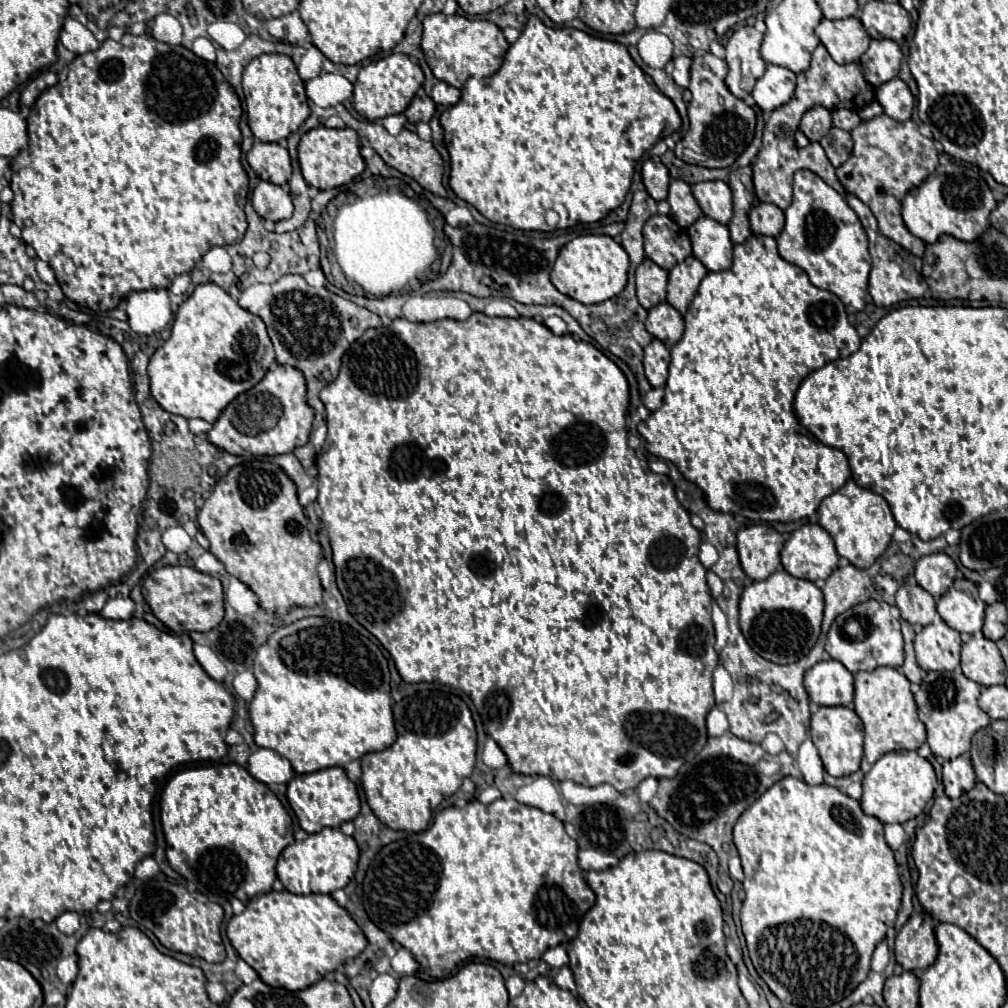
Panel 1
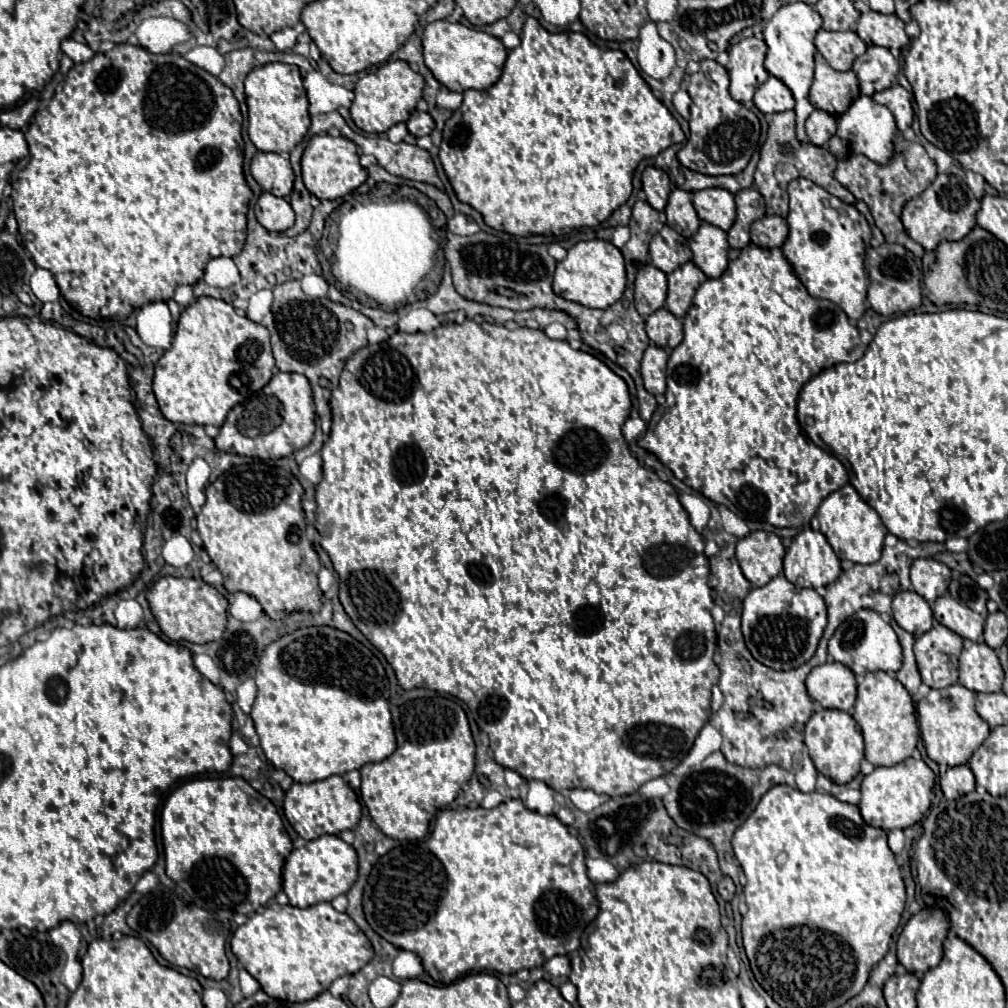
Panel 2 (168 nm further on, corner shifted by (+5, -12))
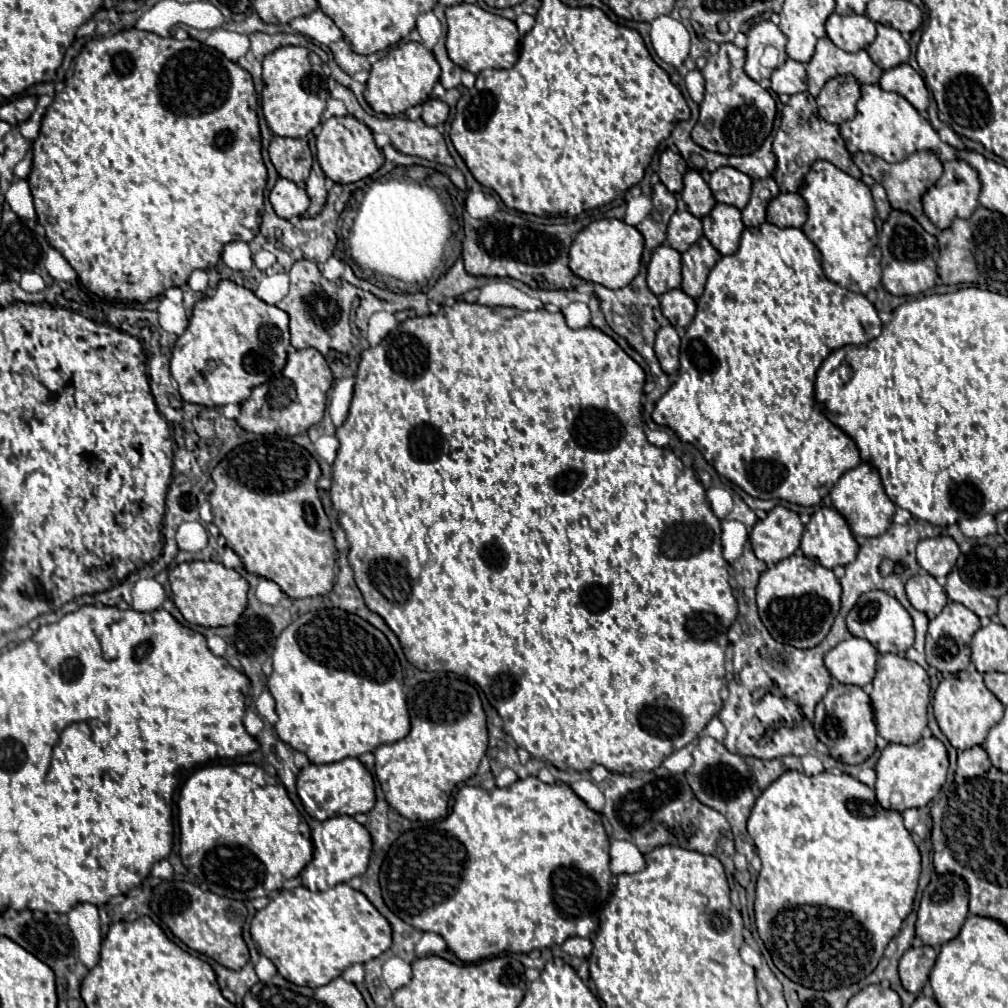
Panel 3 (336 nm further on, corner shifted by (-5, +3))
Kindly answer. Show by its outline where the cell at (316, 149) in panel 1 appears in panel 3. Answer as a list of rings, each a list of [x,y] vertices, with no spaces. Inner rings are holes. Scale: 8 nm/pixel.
[[[352,115],[330,117],[328,121],[324,121],[322,123],[322,131],[316,137],[316,149],[318,149],[316,157],[318,157],[318,163],[320,163],[322,171],[334,183],[360,181],[360,179],[372,175],[372,173],[376,173],[382,167],[382,163],[384,163],[384,155],[376,147],[372,131],[362,121],[358,121]]]

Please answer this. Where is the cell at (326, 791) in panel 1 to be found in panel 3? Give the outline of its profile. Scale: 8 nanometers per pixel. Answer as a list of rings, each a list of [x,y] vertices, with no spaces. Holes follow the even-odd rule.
[[[342,759],[328,765],[308,765],[298,773],[298,797],[306,813],[318,821],[326,821],[334,815],[368,813],[374,803],[374,779],[360,759]]]

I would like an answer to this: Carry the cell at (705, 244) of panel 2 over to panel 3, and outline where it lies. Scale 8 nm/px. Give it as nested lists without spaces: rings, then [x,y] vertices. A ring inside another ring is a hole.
[[[716,203],[716,207],[702,219],[702,223],[706,239],[722,255],[736,253],[740,245],[740,235],[744,231],[740,209],[726,203]]]

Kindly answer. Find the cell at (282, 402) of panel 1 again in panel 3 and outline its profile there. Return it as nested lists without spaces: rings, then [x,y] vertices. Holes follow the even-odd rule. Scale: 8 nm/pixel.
[[[308,347],[302,351],[292,351],[280,377],[274,377],[252,389],[252,395],[242,403],[242,413],[236,421],[242,429],[252,433],[306,433],[308,427],[322,421],[326,409],[326,393],[332,387],[332,381],[332,371],[328,369],[328,363],[318,349]]]

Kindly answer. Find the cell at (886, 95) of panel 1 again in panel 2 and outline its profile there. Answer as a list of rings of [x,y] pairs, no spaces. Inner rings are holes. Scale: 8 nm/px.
[[[894,84],[892,88],[888,90],[882,90],[882,92],[876,92],[874,96],[874,102],[886,106],[894,120],[896,120],[896,126],[900,132],[904,132],[912,120],[914,120],[914,110],[912,110],[912,102],[910,102],[910,94],[900,86],[900,84]]]

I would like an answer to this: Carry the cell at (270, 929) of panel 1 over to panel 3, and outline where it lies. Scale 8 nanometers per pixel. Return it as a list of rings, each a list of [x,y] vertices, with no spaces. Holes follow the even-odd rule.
[[[340,883],[328,891],[316,891],[312,893],[306,887],[298,889],[282,889],[278,891],[270,903],[260,909],[252,923],[250,923],[252,939],[258,943],[260,953],[264,953],[278,969],[278,973],[296,983],[296,985],[308,985],[308,987],[320,987],[328,985],[328,981],[340,977],[344,969],[356,963],[368,963],[382,955],[392,945],[392,927],[388,919],[364,897],[364,893],[352,889],[346,883]]]

